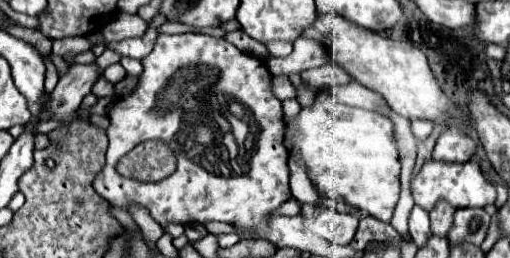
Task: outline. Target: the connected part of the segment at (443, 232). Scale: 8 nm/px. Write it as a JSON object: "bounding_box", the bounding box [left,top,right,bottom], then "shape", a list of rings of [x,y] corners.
{"bounding_box":[430,201,454,237],"shape":[[[440,201],[440,203],[432,209],[432,213],[430,213],[432,233],[438,235],[438,237],[446,237],[448,231],[450,231],[450,227],[452,227],[452,215],[454,215],[454,209],[452,209],[448,203]]]}

